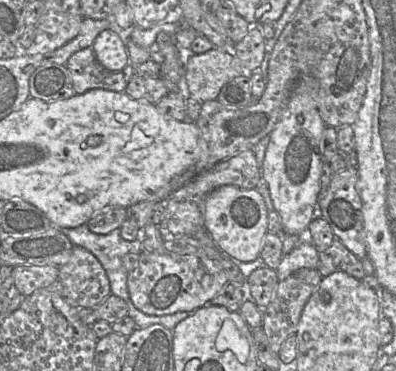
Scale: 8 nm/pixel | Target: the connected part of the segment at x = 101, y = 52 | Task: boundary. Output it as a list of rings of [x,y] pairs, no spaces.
[[[111,29],[100,32],[91,48],[97,61],[109,71],[120,71],[130,63],[126,46]]]

